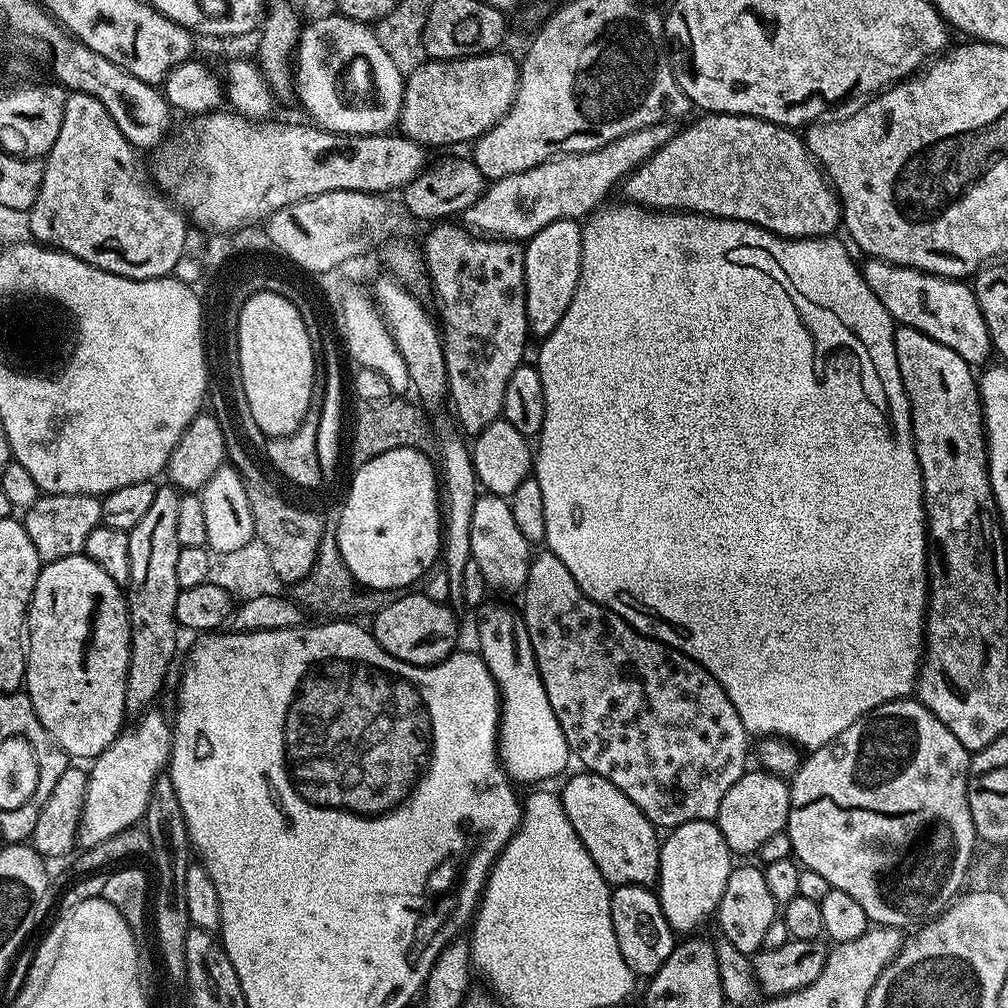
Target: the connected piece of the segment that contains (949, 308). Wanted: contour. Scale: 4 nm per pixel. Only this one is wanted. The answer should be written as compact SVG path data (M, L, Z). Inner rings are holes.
M872 258L867 263L862 268L862 275L868 289L897 325L917 328L923 336L958 353L969 366L977 366L988 355L993 355L984 315L976 301L975 291L964 285L967 283L947 276L932 276L929 272L917 272L914 268L902 268L899 264L887 264L885 260Z

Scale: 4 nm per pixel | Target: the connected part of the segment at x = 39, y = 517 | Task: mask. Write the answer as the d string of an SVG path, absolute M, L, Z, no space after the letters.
M41 494L29 508L23 509L22 523L26 534L30 534L30 542L34 542L34 550L38 550L41 561L78 556L84 551L90 530L102 523L100 500L82 494Z

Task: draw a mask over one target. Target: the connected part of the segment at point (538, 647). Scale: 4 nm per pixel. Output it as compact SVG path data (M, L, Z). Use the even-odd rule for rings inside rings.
M541 551L540 557L531 561L528 570L528 583L522 589L524 596L524 608L522 615L524 625L530 634L530 646L534 650L534 658L538 674L540 675L542 686L544 687L546 698L550 704L550 710L554 712L554 718L566 738L571 755L576 756L585 764L587 771L594 776L601 776L611 783L634 806L642 810L642 814L651 824L656 825L660 830L671 830L680 824L694 823L696 820L715 821L716 815L720 813L722 800L732 786L745 774L748 764L748 740L750 733L742 726L742 718L738 718L738 712L730 702L728 695L724 693L723 687L717 684L703 668L691 666L683 668L680 664L667 664L664 660L655 660L652 656L643 656L640 652L631 652L620 640L615 640L612 636L604 633L604 628L600 624L591 624L586 617L580 613L580 600L582 593L571 576L560 566L559 560L551 552Z

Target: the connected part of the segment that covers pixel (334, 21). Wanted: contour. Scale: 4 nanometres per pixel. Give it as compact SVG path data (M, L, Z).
M335 14L303 25L294 53L294 92L297 97L300 95L305 110L312 115L311 123L315 127L340 138L391 133L400 123L405 83L405 73L394 66L386 50L382 50L382 42L378 42L375 31L365 21Z

